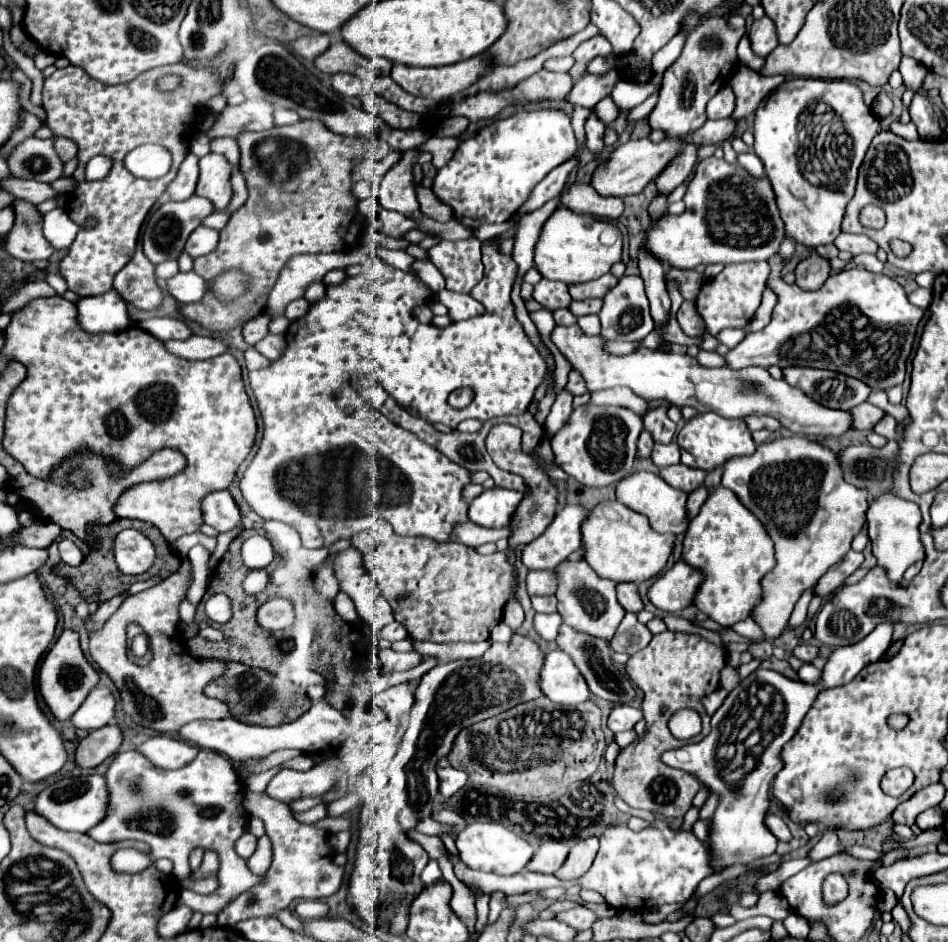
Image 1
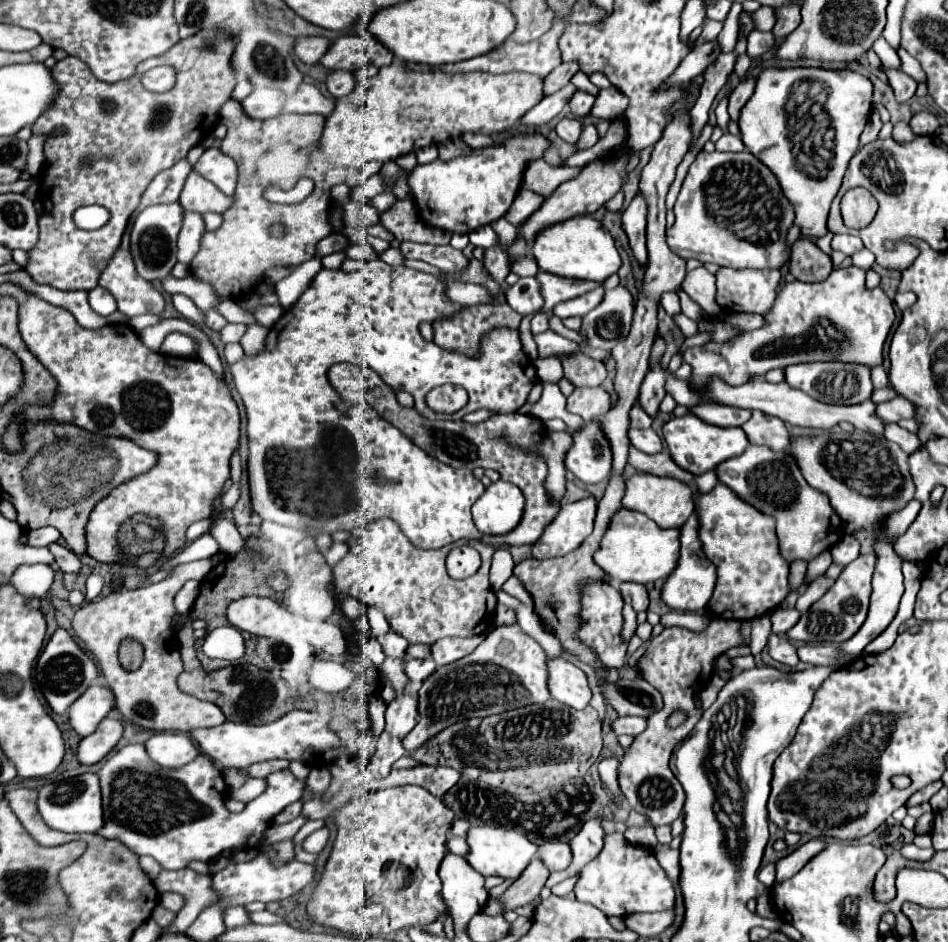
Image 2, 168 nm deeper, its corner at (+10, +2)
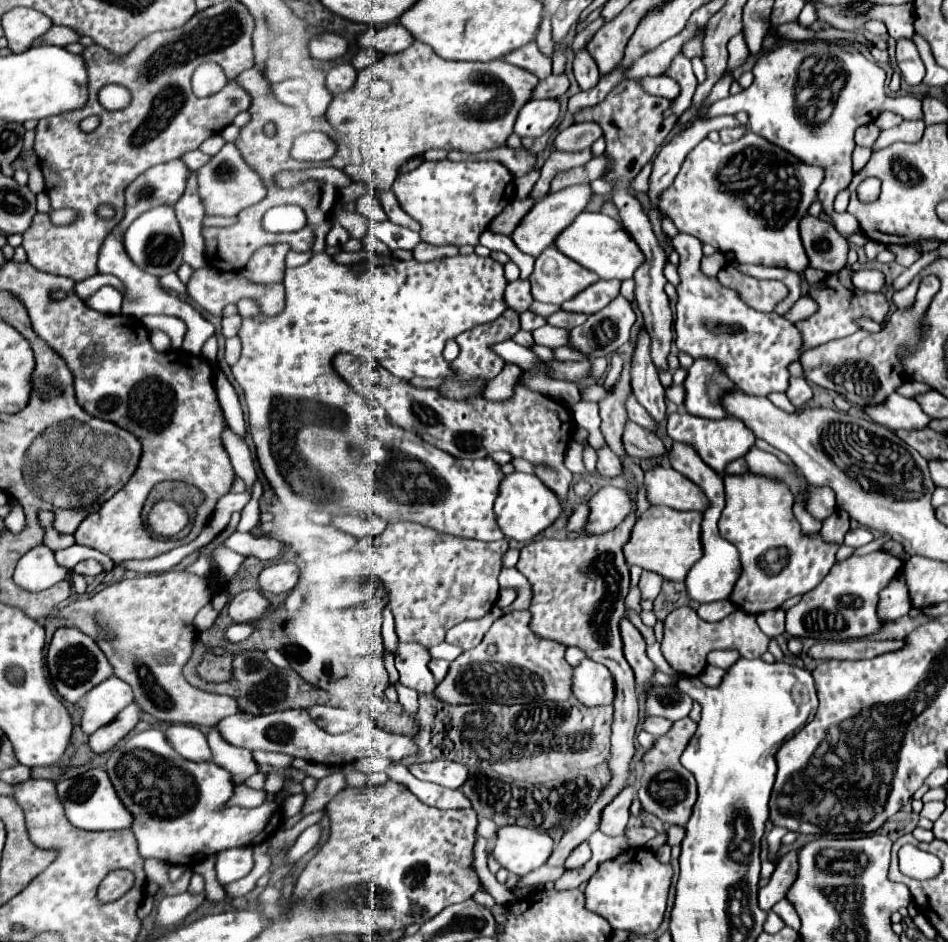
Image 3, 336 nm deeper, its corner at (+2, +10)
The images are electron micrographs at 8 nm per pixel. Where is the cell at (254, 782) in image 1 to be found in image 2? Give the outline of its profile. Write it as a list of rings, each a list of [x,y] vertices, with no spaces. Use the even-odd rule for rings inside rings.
[[[265,760],[265,762],[257,762],[257,764],[251,764],[247,768],[247,772],[255,778],[267,778],[271,772],[277,772],[277,770],[283,770],[283,768],[289,768],[289,760]]]

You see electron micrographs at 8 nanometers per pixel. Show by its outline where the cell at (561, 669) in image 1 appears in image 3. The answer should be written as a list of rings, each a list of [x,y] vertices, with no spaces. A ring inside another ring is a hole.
[[[589,658],[573,668],[573,696],[585,706],[603,706],[613,702],[613,680],[603,664]]]

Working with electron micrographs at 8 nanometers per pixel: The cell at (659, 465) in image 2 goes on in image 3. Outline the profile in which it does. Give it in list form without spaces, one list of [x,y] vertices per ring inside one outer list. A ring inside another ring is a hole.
[[[637,424],[625,426],[625,450],[633,458],[667,458],[669,450],[665,444],[653,434],[645,432],[645,428],[639,428]]]

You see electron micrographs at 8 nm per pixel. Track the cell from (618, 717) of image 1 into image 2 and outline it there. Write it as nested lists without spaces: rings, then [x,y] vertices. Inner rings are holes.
[[[623,716],[617,718],[613,722],[613,730],[615,734],[629,734],[629,736],[639,736],[643,730],[647,728],[647,720],[645,718],[637,718],[637,716]]]

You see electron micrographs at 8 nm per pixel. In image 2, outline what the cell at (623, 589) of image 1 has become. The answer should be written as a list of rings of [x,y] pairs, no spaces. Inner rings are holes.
[[[623,582],[623,584],[619,584],[619,590],[621,590],[623,600],[627,604],[631,604],[635,608],[635,612],[647,610],[647,606],[649,606],[649,594],[647,594],[647,588],[643,584]]]

